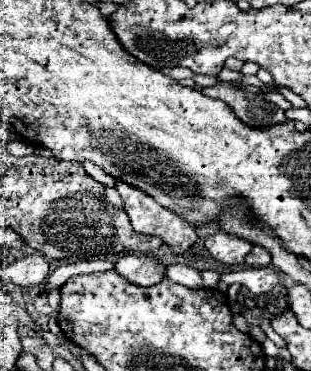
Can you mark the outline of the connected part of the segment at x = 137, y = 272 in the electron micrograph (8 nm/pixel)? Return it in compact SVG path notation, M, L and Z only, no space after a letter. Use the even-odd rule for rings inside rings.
M129 254L129 256L121 256L117 262L117 272L137 286L159 284L165 278L165 268L167 264L163 264L155 256Z

